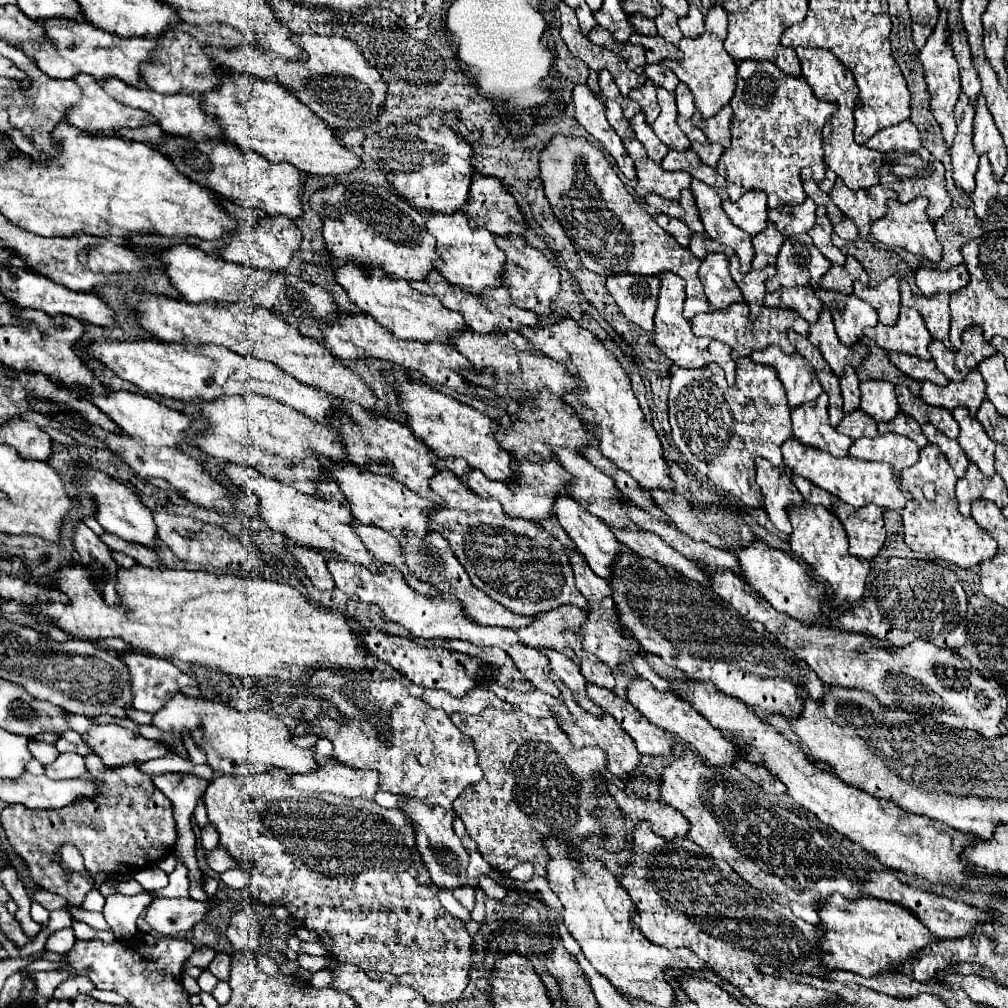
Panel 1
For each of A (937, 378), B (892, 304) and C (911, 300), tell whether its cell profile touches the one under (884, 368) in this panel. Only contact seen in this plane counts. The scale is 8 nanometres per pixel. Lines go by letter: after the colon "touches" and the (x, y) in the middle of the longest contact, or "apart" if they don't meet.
A: touches (901, 371)
B: apart
C: apart

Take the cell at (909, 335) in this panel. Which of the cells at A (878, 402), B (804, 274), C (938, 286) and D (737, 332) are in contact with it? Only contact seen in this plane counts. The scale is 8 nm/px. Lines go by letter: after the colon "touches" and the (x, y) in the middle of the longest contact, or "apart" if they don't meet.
A: apart
B: apart
C: apart
D: apart

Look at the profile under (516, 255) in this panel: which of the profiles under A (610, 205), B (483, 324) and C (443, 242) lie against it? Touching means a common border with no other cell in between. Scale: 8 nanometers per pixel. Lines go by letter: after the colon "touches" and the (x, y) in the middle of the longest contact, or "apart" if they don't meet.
A: apart
B: touches (518, 305)
C: touches (504, 259)

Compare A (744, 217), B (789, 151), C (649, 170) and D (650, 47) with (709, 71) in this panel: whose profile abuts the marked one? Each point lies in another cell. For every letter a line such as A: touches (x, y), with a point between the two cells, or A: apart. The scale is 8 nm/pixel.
A: apart
B: touches (735, 83)
C: apart
D: touches (673, 58)

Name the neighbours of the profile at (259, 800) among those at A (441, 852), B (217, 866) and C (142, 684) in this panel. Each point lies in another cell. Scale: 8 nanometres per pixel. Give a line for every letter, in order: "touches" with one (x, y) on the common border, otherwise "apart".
A: touches (415, 849)
B: touches (229, 853)
C: apart

